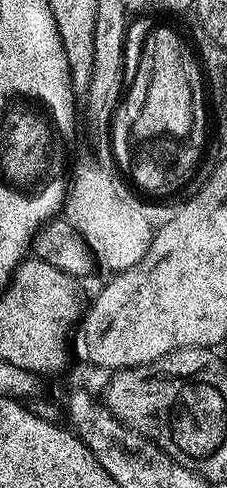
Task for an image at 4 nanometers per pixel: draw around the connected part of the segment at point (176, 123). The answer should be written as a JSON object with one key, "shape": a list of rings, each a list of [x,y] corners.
{"shape":[[[157,25],[150,35],[150,50],[152,55],[152,73],[150,90],[147,93],[146,104],[142,105],[141,114],[135,124],[135,133],[145,134],[152,138],[155,134],[169,134],[175,140],[188,137],[192,123],[192,97],[190,96],[190,76],[186,76],[184,56],[186,47],[176,30],[168,26]]]}

